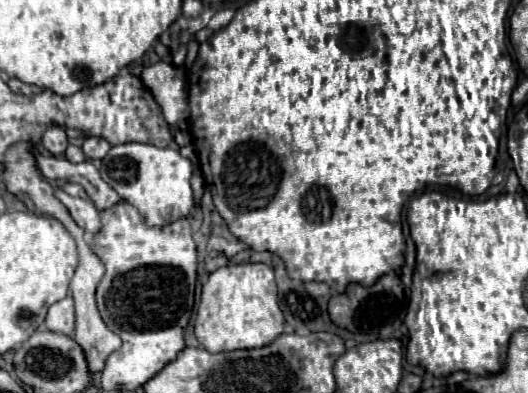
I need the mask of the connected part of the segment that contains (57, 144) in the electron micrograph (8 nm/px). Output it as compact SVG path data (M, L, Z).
M53 125L49 127L45 133L43 133L43 139L41 139L43 147L51 153L51 155L63 155L65 149L67 149L67 135L65 135L65 129L59 127L59 125Z

